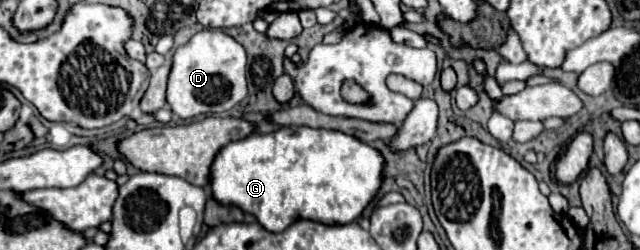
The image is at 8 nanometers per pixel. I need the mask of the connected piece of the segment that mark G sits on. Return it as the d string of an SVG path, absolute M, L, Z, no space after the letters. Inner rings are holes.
M282 127L266 135L252 133L240 141L224 145L210 167L210 189L212 197L220 205L236 205L244 213L254 215L266 231L280 233L296 219L312 219L326 225L344 225L356 221L366 205L376 197L382 185L382 165L384 159L376 149L346 133L310 127Z

